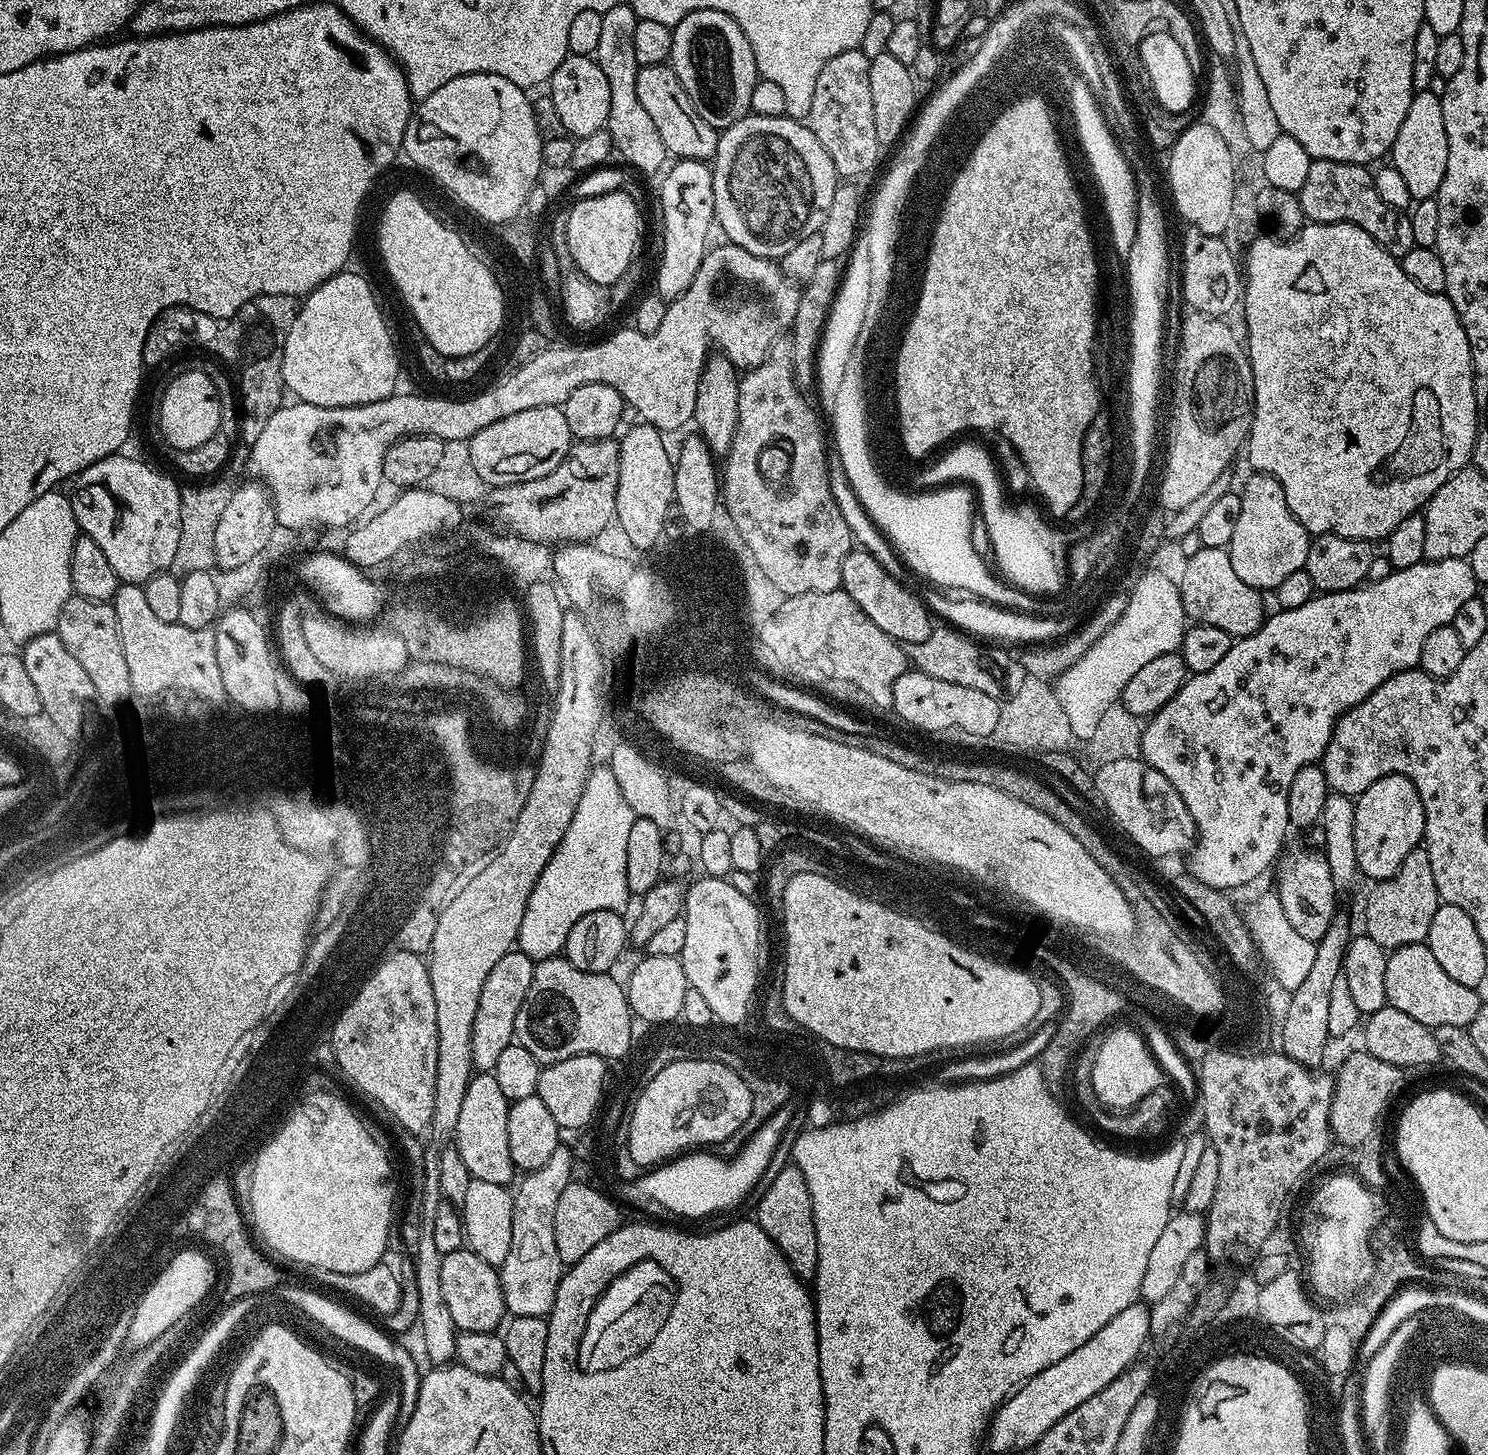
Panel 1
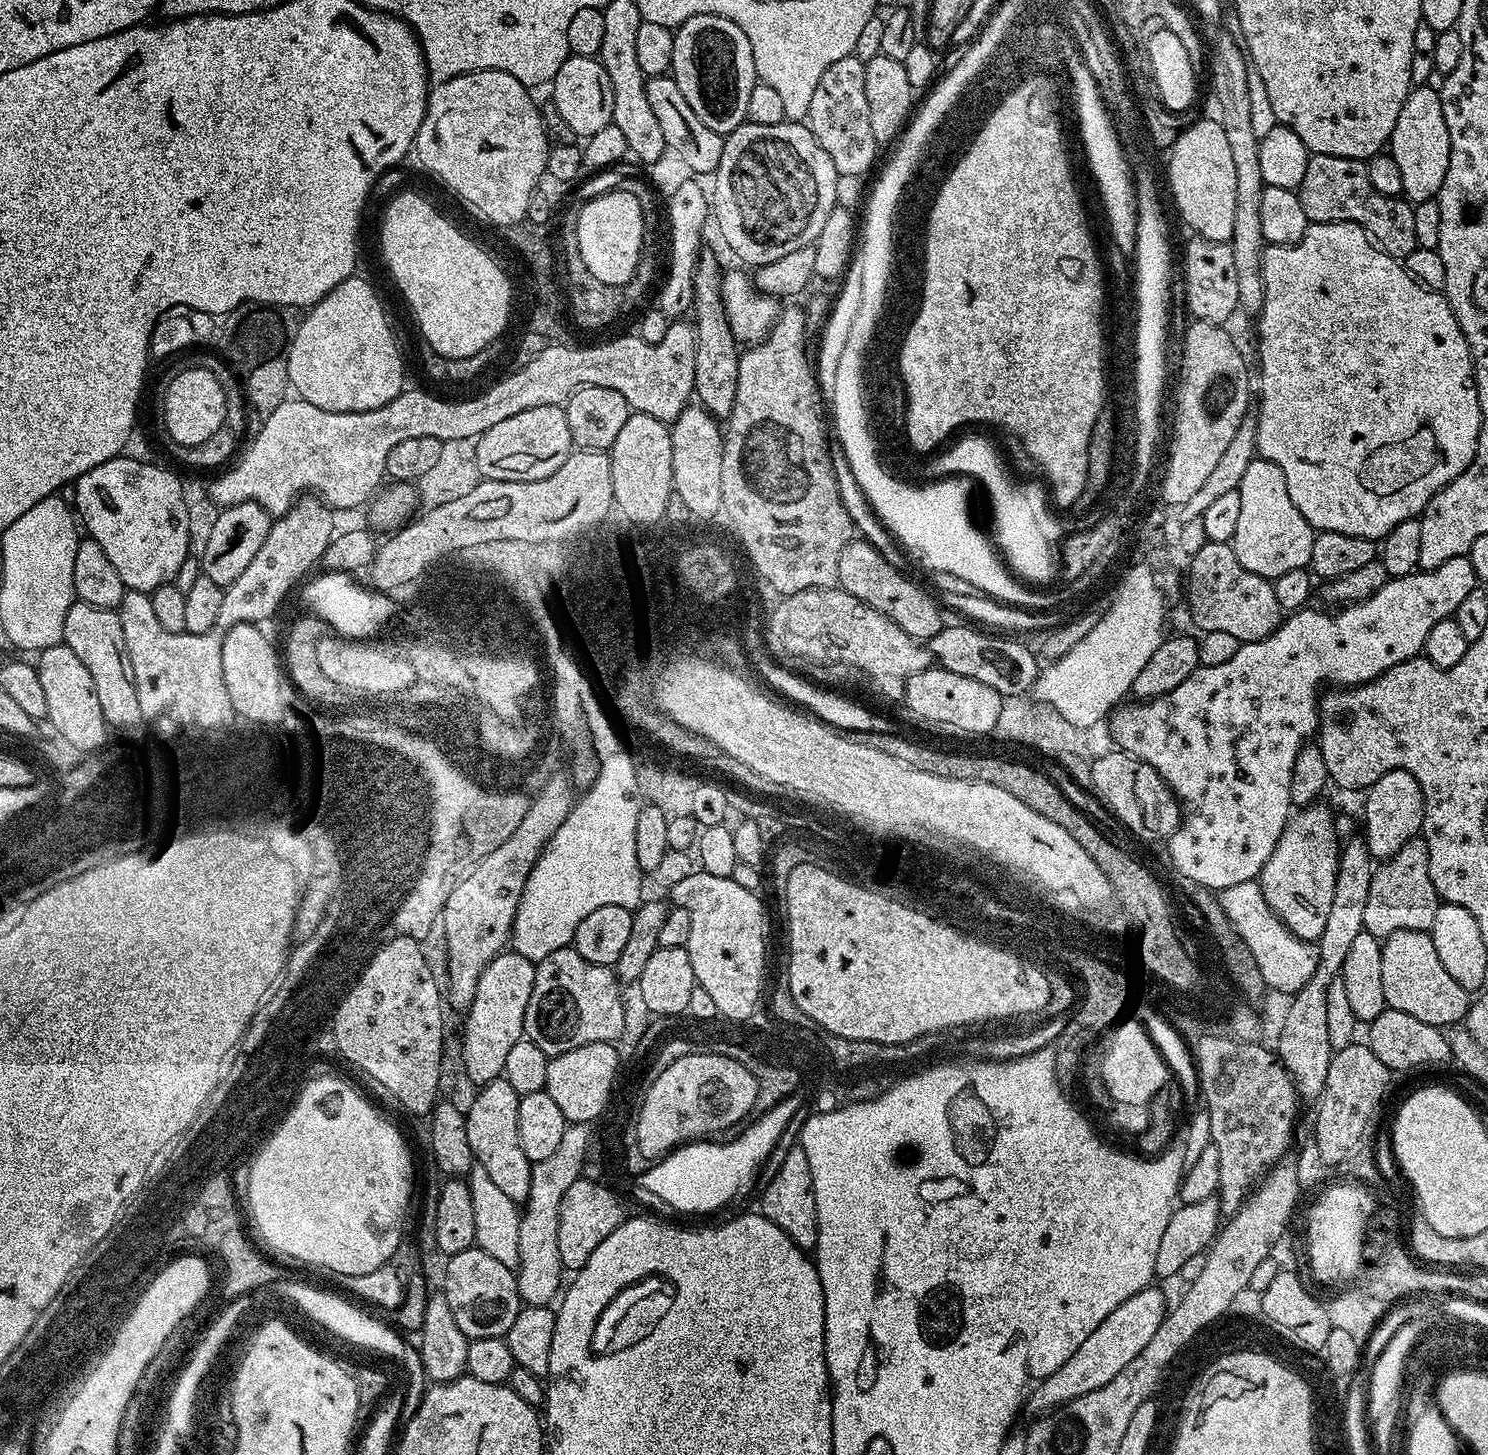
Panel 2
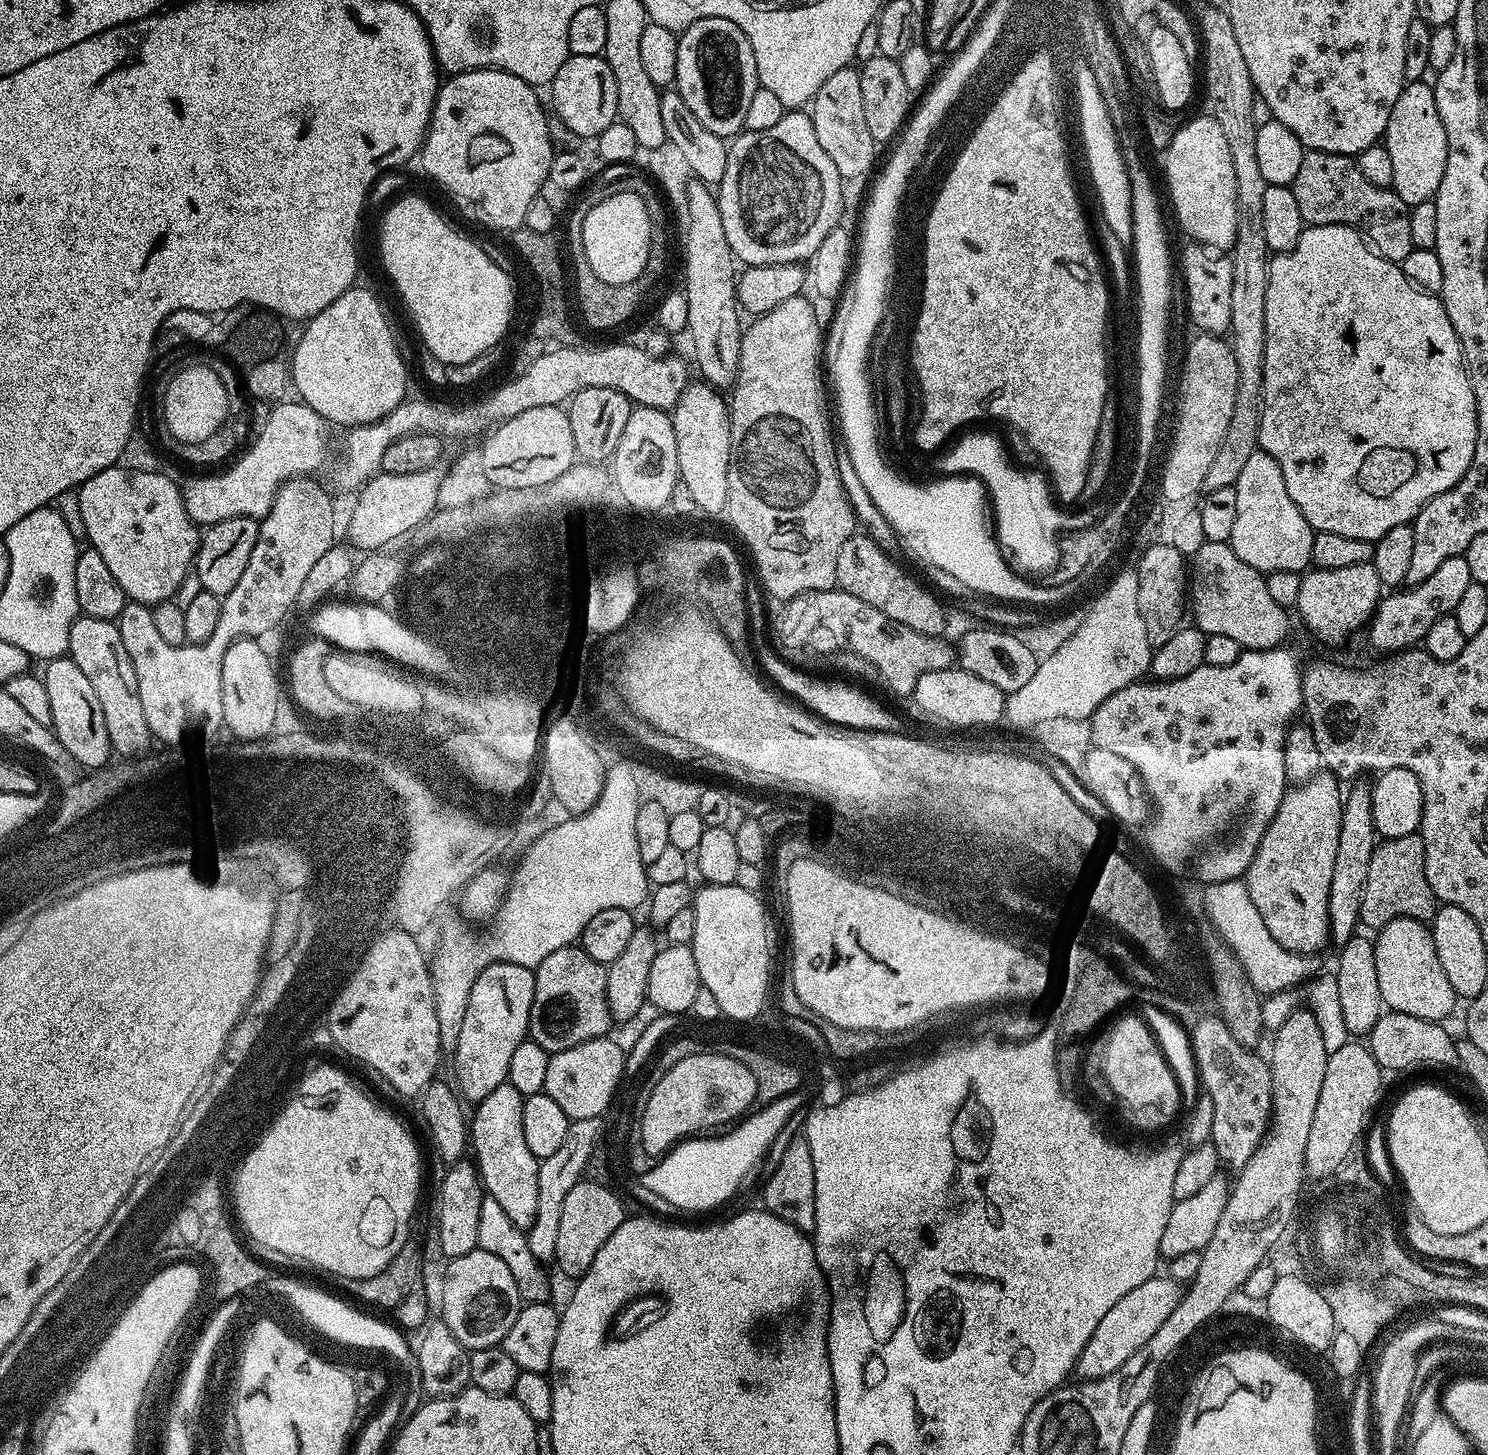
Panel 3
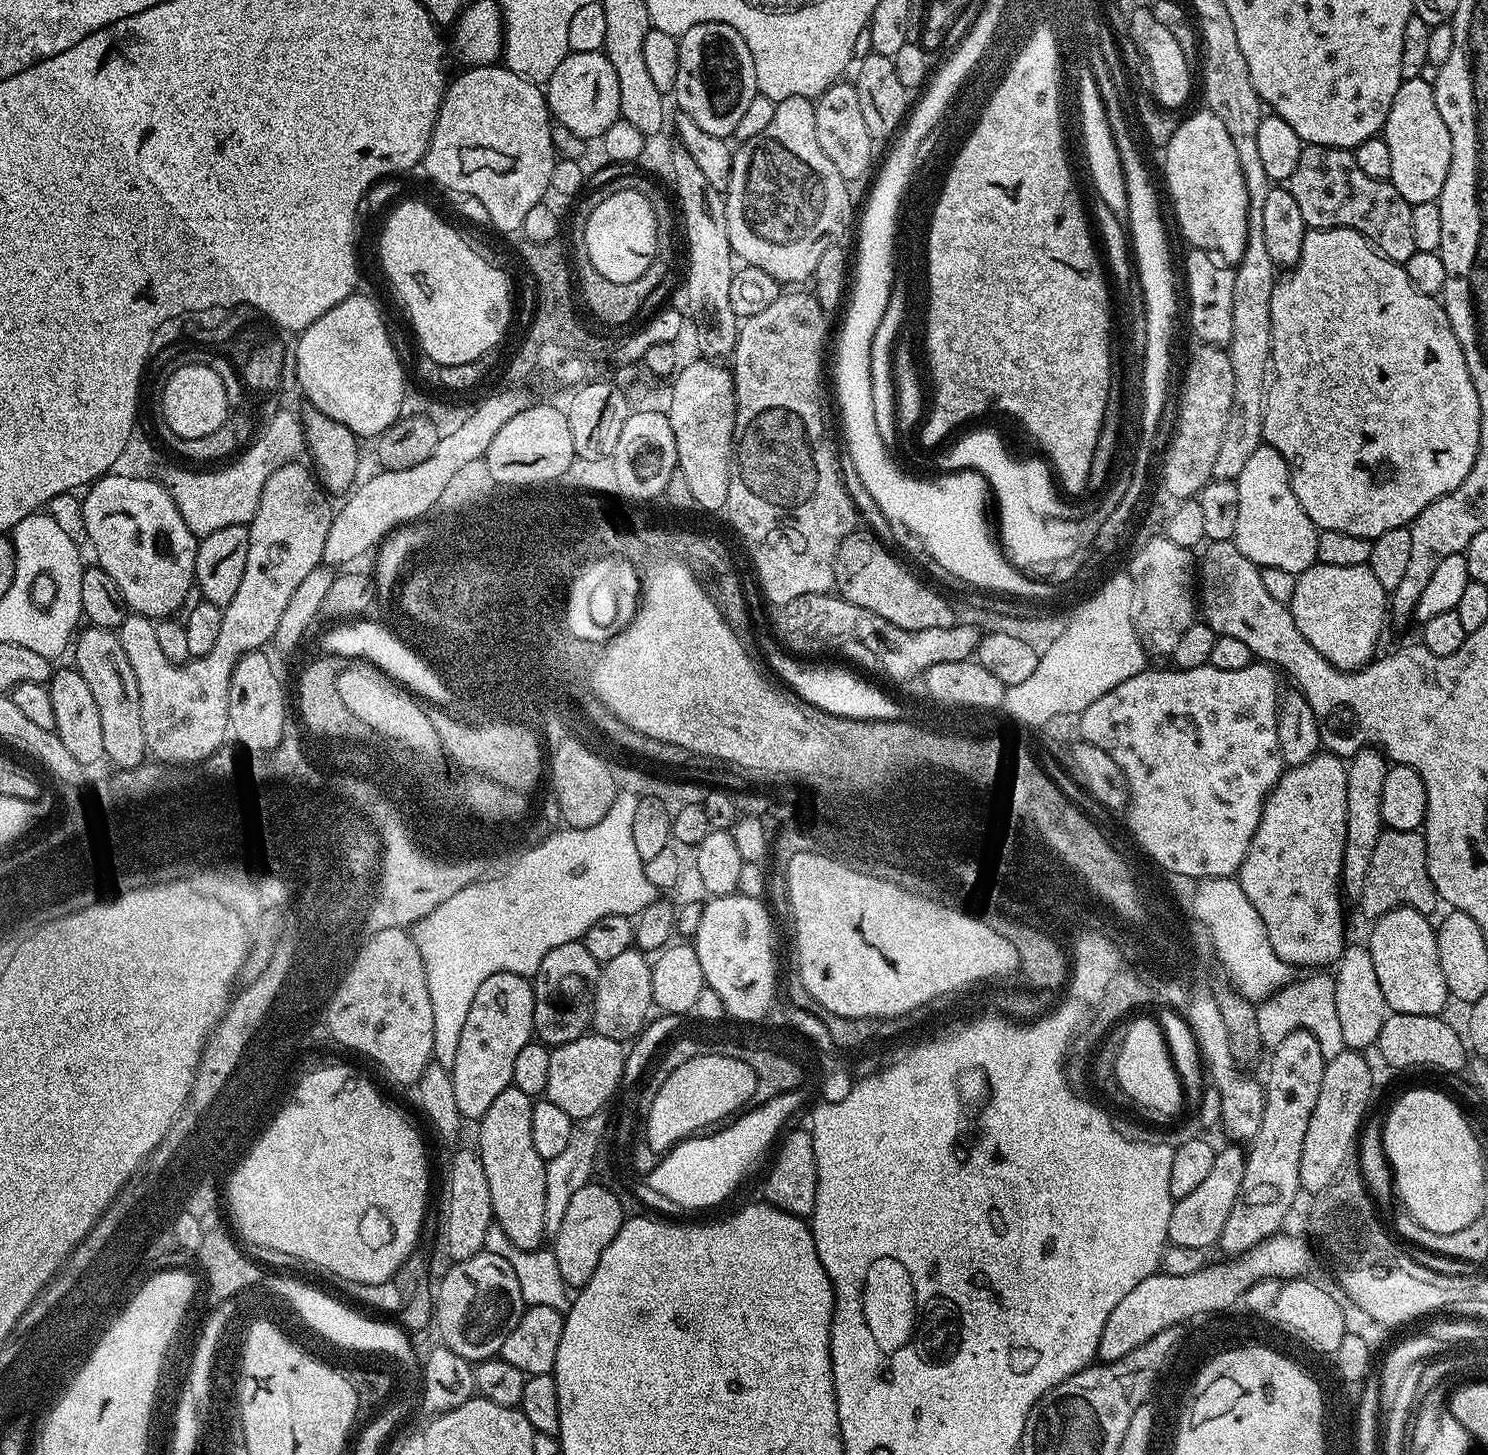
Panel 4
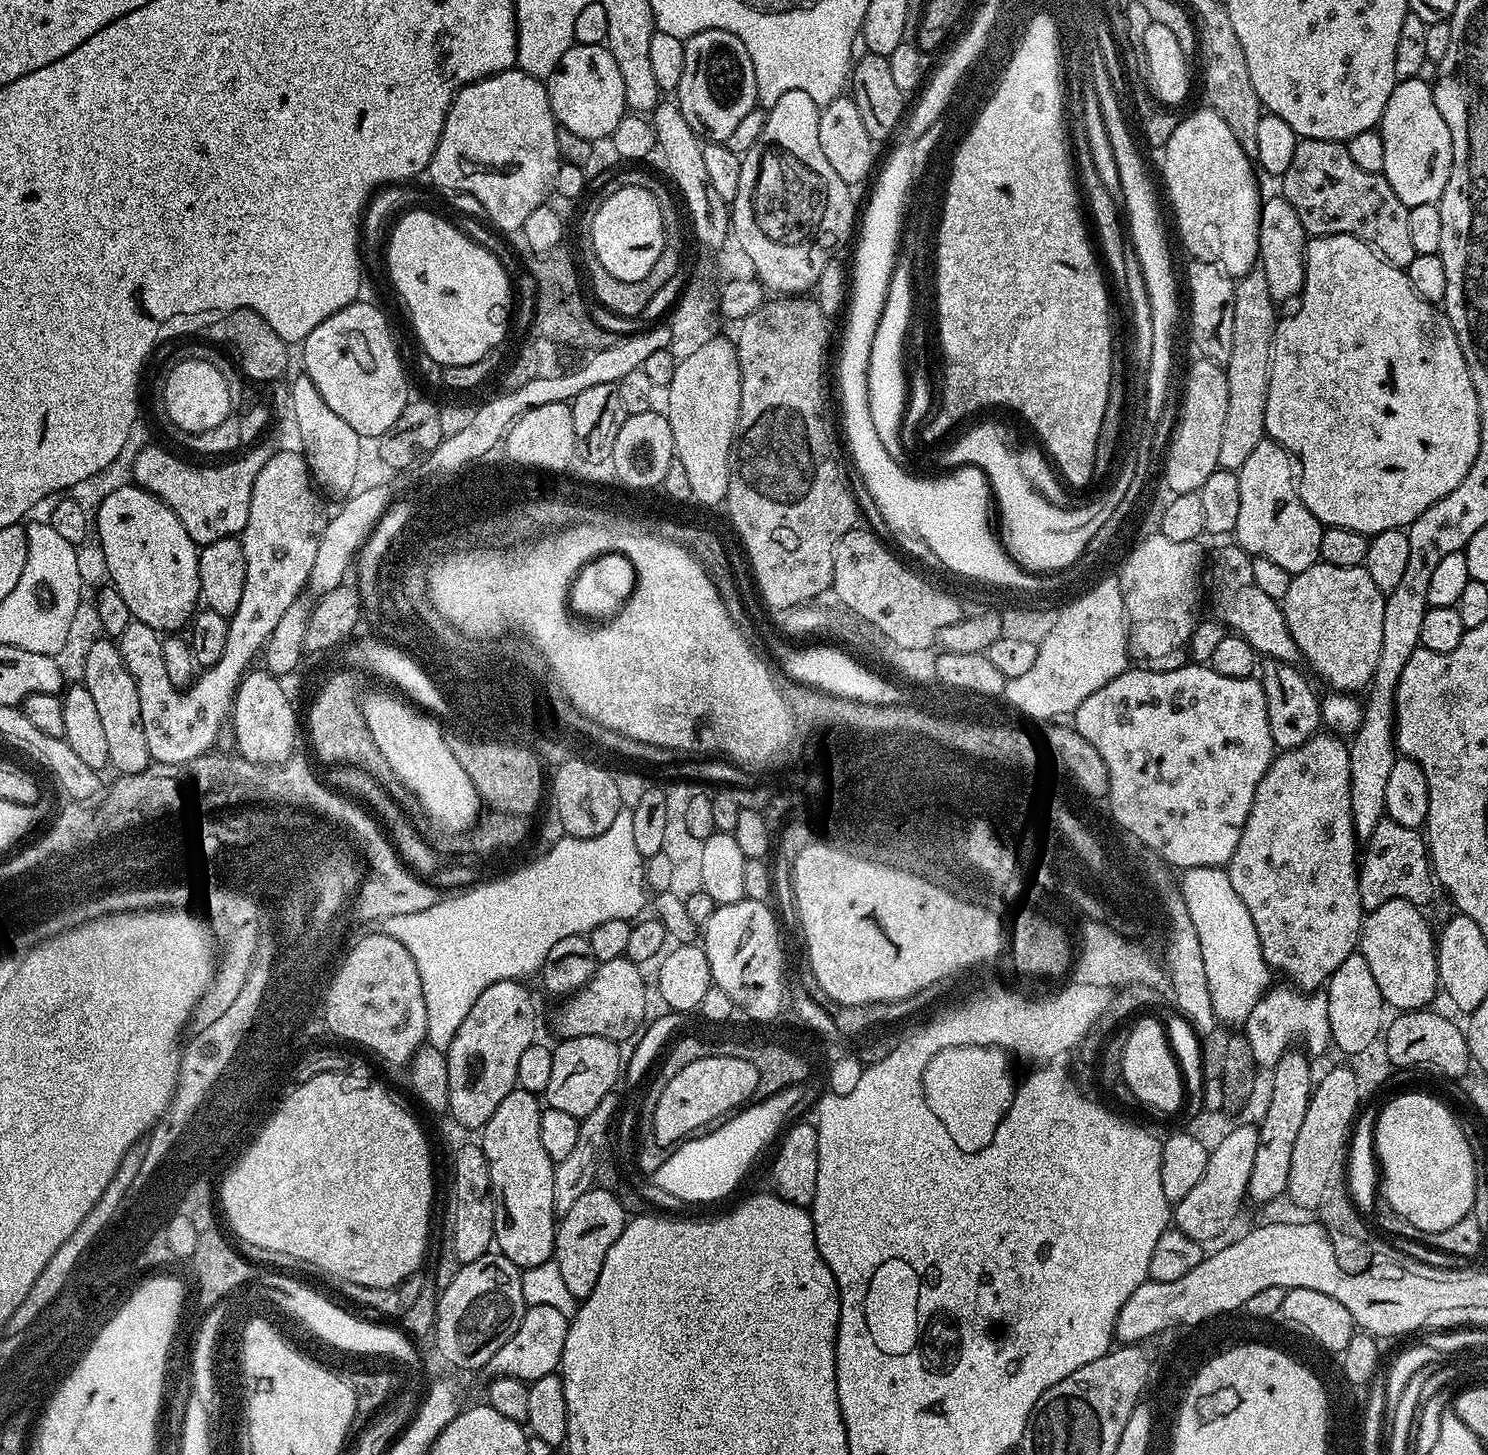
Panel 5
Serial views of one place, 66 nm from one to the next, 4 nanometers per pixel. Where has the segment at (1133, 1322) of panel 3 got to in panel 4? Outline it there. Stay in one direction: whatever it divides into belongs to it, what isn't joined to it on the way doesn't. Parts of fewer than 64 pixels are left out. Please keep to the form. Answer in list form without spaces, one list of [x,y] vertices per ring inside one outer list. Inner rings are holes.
[[[1300,1234],[1268,1236],[1265,1240],[1258,1241],[1252,1248],[1241,1252],[1240,1255],[1225,1259],[1223,1261],[1225,1264],[1209,1263],[1194,1274],[1171,1276],[1157,1271],[1155,1274],[1147,1276],[1145,1280],[1138,1282],[1138,1286],[1134,1286],[1134,1290],[1130,1290],[1130,1294],[1126,1294],[1126,1298],[1122,1298],[1122,1302],[1118,1302],[1118,1306],[1114,1306],[1114,1310],[1110,1310],[1110,1318],[1106,1318],[1106,1326],[1102,1330],[1099,1359],[1107,1362],[1126,1358],[1126,1354],[1130,1354],[1130,1350],[1138,1350],[1138,1346],[1150,1342],[1150,1338],[1154,1338],[1154,1334],[1162,1334],[1167,1328],[1176,1328],[1186,1320],[1192,1320],[1195,1316],[1204,1316],[1207,1312],[1214,1312],[1210,1314],[1223,1313],[1225,1310],[1231,1309],[1228,1307],[1234,1302],[1236,1304],[1244,1292],[1260,1279],[1278,1279],[1283,1282],[1307,1277],[1311,1273],[1308,1271],[1312,1268],[1312,1248],[1302,1237],[1304,1236]]]

